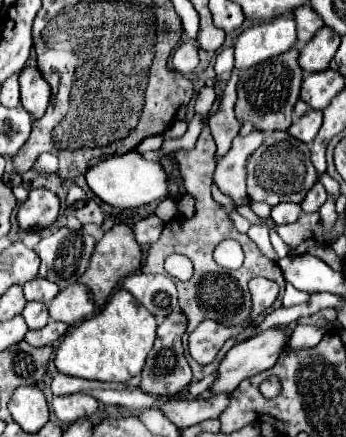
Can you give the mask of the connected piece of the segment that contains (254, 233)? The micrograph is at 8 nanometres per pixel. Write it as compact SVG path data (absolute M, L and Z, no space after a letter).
M268 218L262 224L251 226L247 234L256 243L262 254L277 262L279 258L272 247L269 236L269 228L272 226L274 226L274 222L271 218Z

